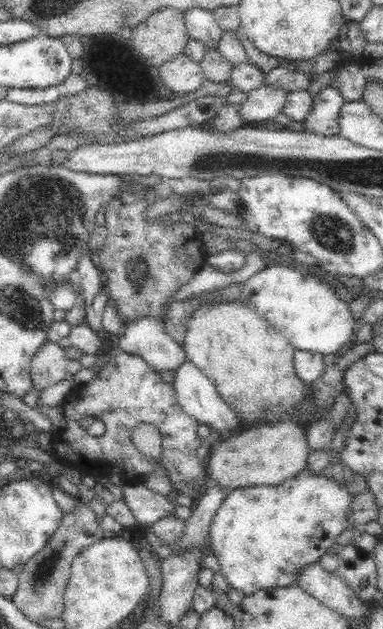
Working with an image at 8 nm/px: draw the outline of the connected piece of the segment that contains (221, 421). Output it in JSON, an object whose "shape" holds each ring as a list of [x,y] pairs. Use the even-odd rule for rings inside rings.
{"shape":[[[186,359],[175,370],[172,386],[182,410],[200,424],[208,425],[213,431],[219,431],[223,437],[227,436],[231,429],[239,427],[239,423],[242,422],[235,410],[228,403],[225,403],[225,400],[218,394],[211,380],[204,373],[201,373],[197,367],[194,367],[189,360]]]}

